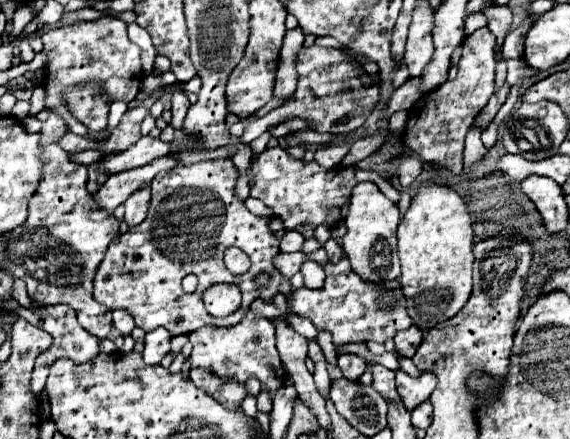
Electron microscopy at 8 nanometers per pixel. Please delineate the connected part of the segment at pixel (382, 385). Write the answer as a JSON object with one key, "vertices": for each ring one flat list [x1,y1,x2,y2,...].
{"vertices":[[374,366,372,368,372,374,374,374,374,388,388,400,394,400,394,402,400,402,400,396,396,392,396,384,394,384,394,378,396,374,384,366]]}

